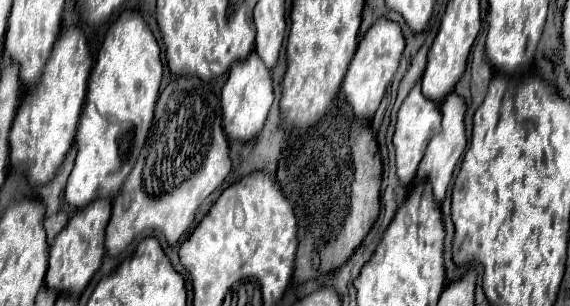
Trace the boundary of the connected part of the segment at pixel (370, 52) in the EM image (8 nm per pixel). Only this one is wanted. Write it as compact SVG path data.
M380 17L368 31L366 35L362 37L362 41L358 43L358 49L356 49L356 55L348 67L348 73L344 77L344 83L342 83L342 91L348 99L348 103L352 105L354 113L362 119L372 119L372 115L376 113L380 101L382 101L382 95L392 79L392 75L396 73L398 69L398 63L400 63L400 57L402 57L402 51L404 51L404 37L402 37L402 31L400 31L400 25L390 21L390 19L384 19Z

